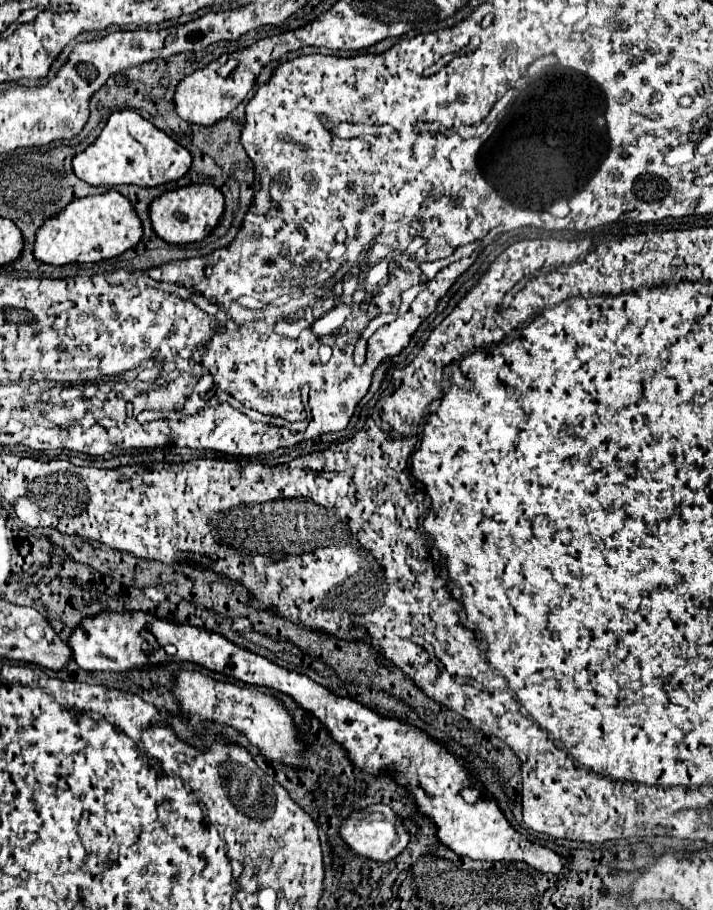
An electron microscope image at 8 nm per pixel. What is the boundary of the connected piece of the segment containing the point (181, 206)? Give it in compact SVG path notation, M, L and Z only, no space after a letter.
M187 185L163 193L149 203L149 219L157 237L167 243L193 243L207 237L223 215L223 195L213 185Z

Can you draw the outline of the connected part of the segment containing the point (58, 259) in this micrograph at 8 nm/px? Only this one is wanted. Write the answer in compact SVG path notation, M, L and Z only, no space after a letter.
M107 191L103 195L89 195L71 201L61 213L45 219L43 225L37 229L33 255L37 261L47 265L95 263L121 255L123 251L135 247L141 235L141 221L131 203L121 193Z

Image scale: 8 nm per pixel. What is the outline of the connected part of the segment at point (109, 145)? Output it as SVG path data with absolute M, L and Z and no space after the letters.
M115 111L107 119L101 135L85 151L73 157L75 175L89 185L141 185L155 187L179 179L191 167L191 153L167 137L153 123L135 111Z

